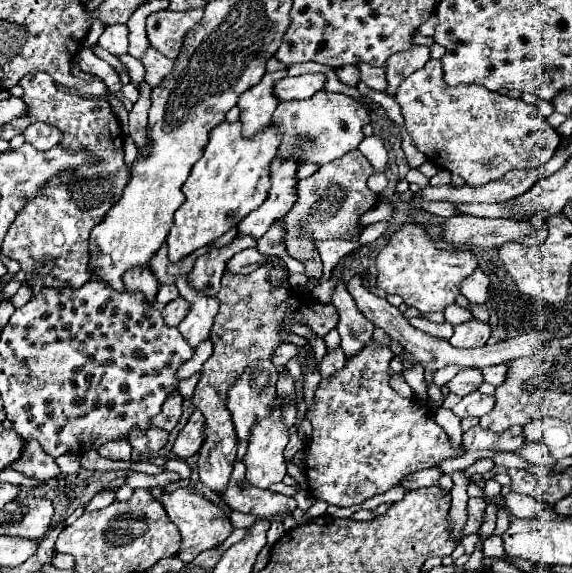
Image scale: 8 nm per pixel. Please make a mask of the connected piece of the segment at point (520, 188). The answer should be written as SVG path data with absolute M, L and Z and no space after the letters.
M540 169L508 171L504 177L486 183L482 187L456 187L456 185L428 185L422 189L422 197L428 201L450 201L450 203L506 203L526 193L538 179Z

